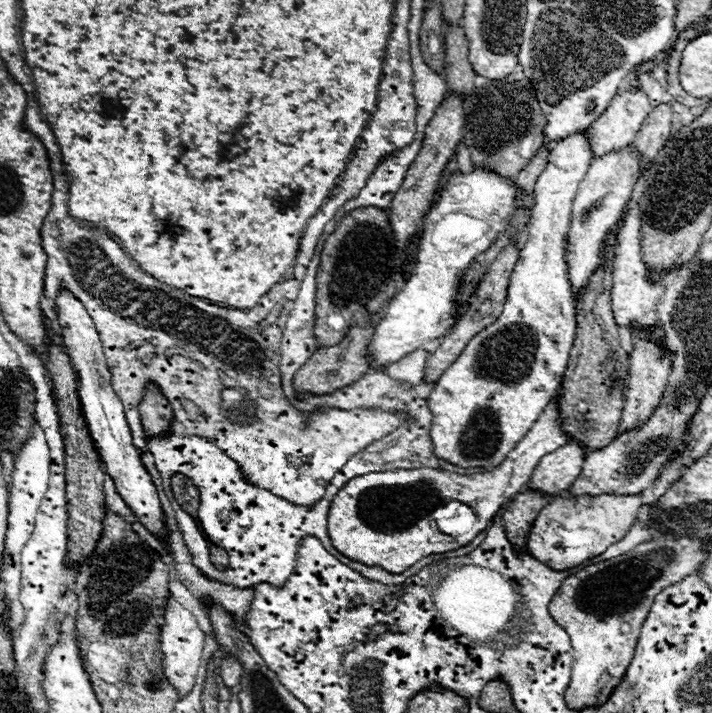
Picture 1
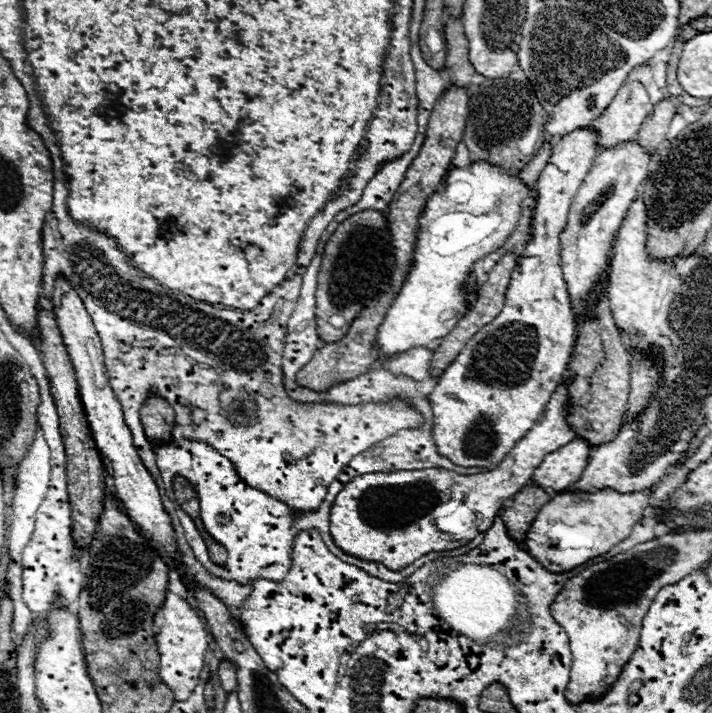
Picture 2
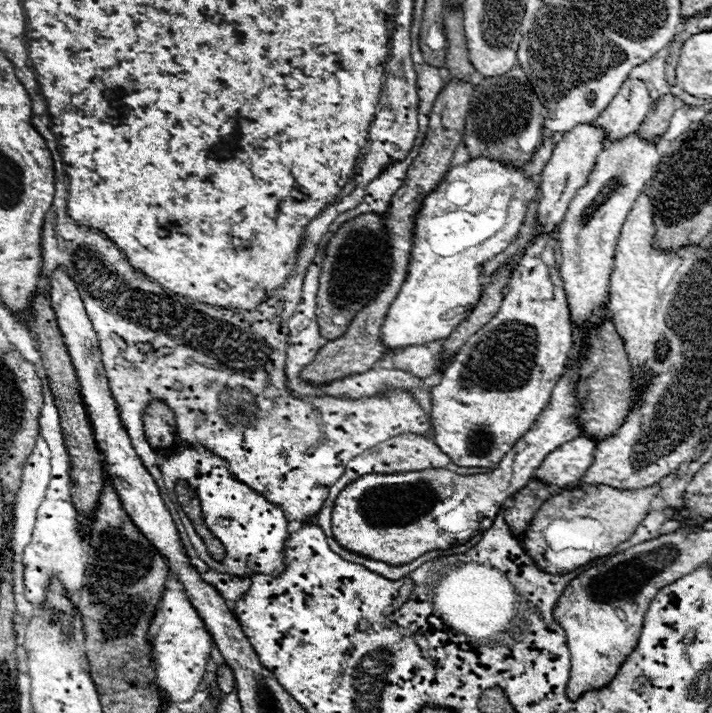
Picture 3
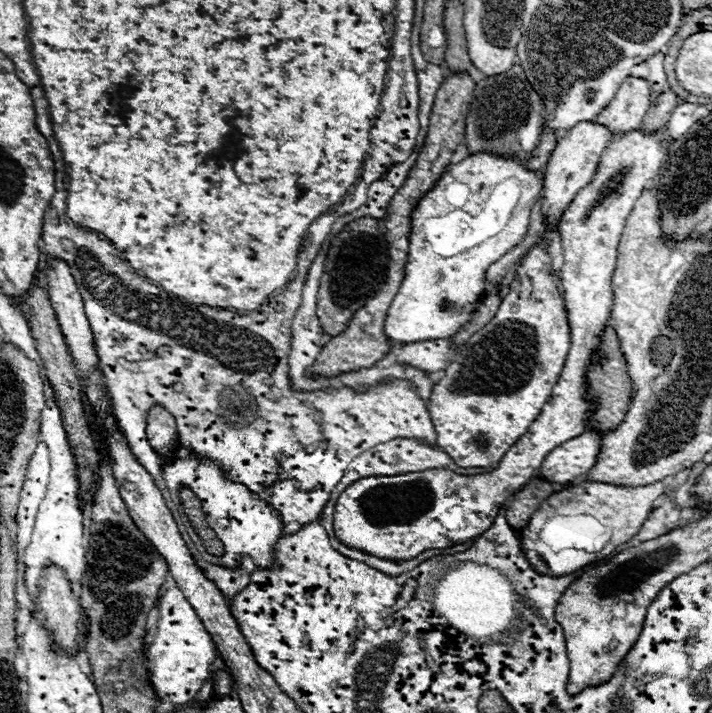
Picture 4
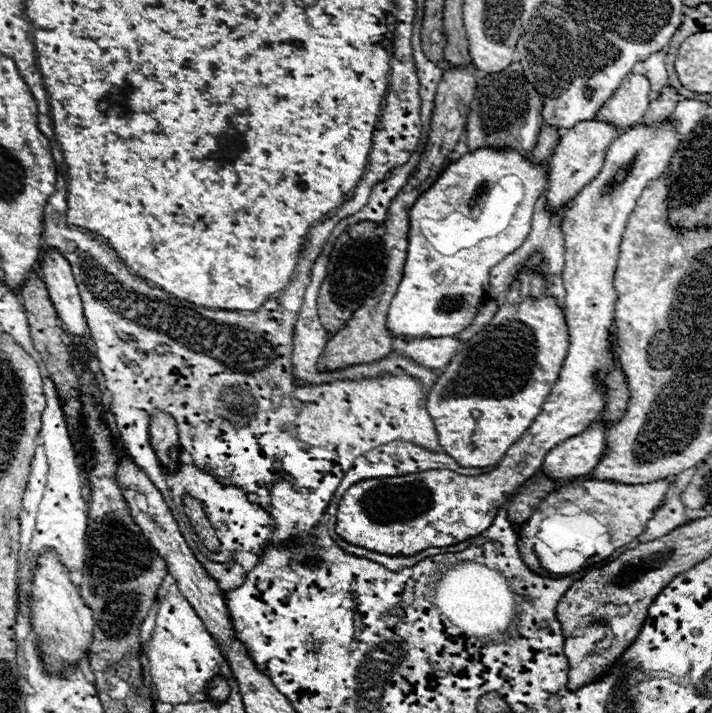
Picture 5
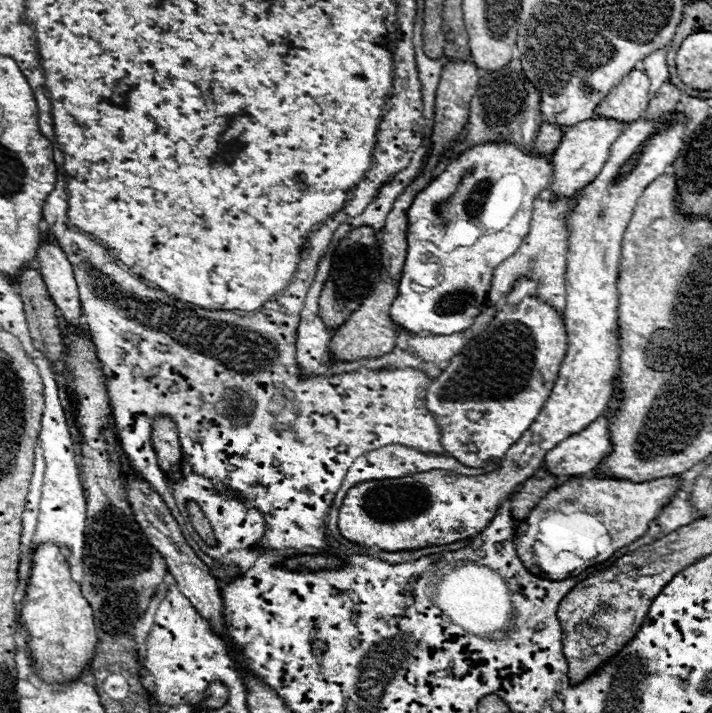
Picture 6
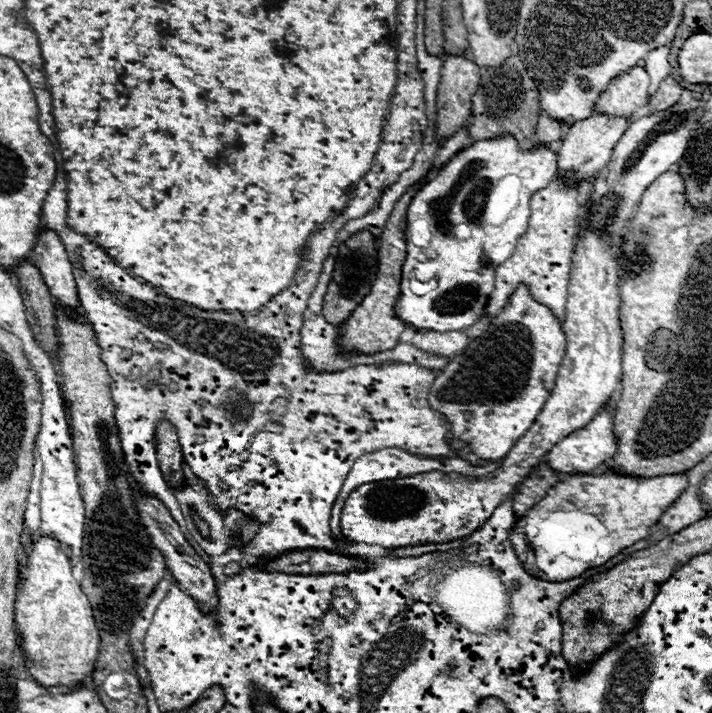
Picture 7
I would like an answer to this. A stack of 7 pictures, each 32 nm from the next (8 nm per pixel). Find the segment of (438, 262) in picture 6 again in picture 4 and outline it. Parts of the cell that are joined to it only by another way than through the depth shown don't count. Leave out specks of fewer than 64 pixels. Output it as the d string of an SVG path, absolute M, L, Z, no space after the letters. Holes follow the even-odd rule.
M476 154L468 156L460 164L450 166L436 182L436 186L418 202L418 208L412 214L406 276L394 302L388 308L388 316L384 322L386 340L390 344L412 344L448 338L458 332L458 328L470 320L472 312L480 304L486 288L486 268L524 238L530 208L540 198L540 192L542 176L536 172L528 172L526 164L520 164L514 158L504 160L490 154Z

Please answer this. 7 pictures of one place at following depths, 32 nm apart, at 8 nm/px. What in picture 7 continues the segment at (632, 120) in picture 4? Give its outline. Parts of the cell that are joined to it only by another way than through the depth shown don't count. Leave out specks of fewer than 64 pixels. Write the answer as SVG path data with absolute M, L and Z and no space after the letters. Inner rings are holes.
M630 68L622 78L610 84L610 90L602 94L598 106L594 108L600 114L614 114L624 118L634 118L636 110L648 102L650 78L644 68Z

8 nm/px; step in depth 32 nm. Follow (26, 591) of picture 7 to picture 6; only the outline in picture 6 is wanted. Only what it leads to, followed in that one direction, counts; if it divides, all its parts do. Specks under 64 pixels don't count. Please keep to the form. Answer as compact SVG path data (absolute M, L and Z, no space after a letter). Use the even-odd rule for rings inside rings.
M42 544L32 556L32 576L18 614L26 624L38 670L46 680L70 680L82 672L84 664L92 662L96 644L92 608L54 544Z

